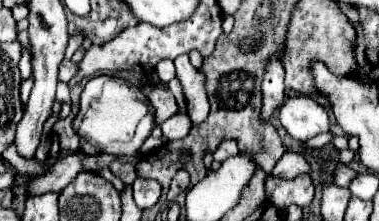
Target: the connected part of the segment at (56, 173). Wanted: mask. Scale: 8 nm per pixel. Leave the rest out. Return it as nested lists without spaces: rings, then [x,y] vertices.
[[[75,152],[71,156],[57,160],[55,166],[51,166],[51,170],[47,174],[41,174],[27,184],[27,190],[25,190],[27,198],[33,198],[33,196],[39,196],[45,192],[61,192],[61,188],[65,188],[83,170],[81,158],[83,158],[83,154]]]

